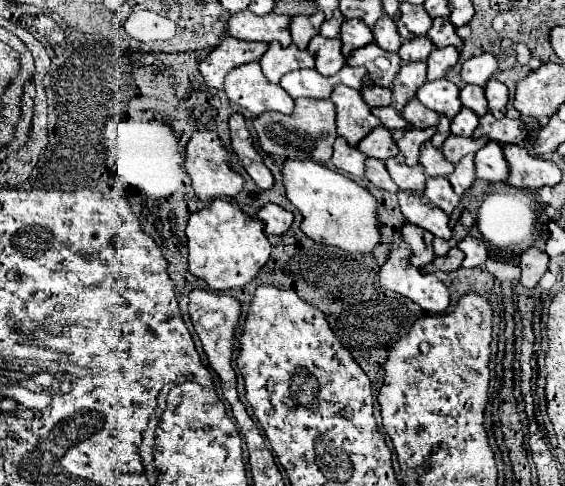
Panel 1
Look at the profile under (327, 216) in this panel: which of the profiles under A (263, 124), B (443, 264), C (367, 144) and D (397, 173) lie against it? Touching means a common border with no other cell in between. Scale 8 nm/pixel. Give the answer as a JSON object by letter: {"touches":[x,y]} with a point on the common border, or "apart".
{"A":{"touches":[306,159]},"B":"apart","C":"apart","D":"apart"}

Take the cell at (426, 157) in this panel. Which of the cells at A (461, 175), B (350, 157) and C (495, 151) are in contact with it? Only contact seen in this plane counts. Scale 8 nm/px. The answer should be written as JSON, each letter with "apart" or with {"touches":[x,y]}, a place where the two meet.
{"A":{"touches":[452,171]},"B":"apart","C":"apart"}

